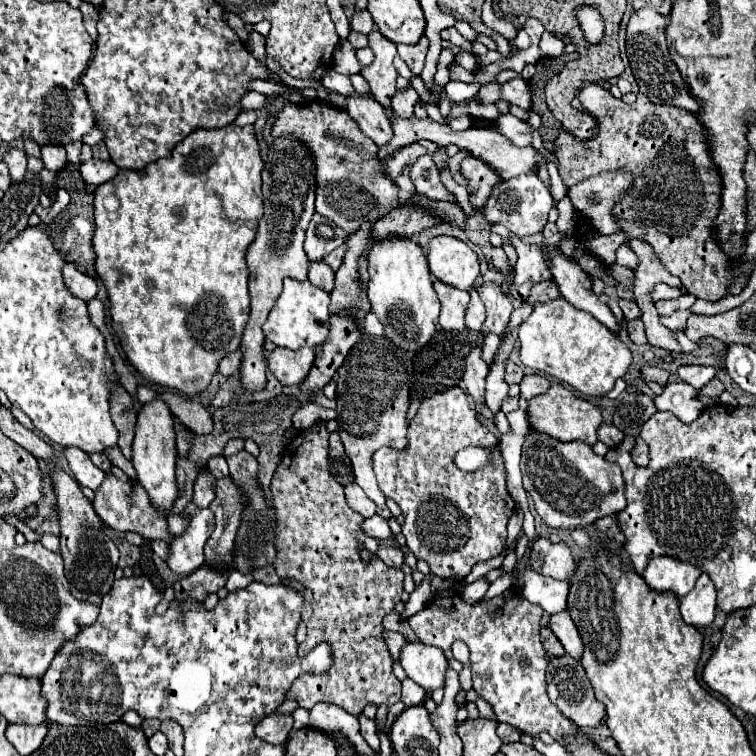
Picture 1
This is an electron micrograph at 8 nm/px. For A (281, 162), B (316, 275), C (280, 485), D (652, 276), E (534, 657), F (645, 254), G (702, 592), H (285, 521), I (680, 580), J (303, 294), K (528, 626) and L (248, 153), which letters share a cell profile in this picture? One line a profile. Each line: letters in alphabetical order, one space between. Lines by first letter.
A
B
C H
D F
E K
G
I
J
L

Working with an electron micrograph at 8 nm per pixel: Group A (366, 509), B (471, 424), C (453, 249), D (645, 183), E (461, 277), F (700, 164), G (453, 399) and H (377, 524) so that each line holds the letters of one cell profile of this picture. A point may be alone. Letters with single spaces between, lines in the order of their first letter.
A
B G
C E
D F
H

